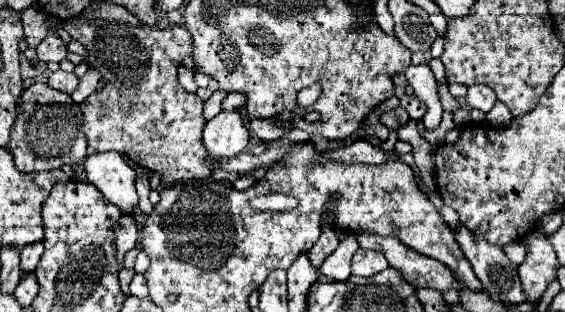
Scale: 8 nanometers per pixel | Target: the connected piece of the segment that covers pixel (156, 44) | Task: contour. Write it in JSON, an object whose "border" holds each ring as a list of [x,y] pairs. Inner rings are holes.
{"border":[[[82,16],[64,22],[64,30],[84,44],[90,52],[90,66],[108,80],[102,90],[80,104],[84,114],[82,128],[90,150],[116,150],[134,164],[160,172],[164,186],[206,178],[210,168],[204,166],[204,158],[212,156],[202,146],[204,102],[196,94],[188,94],[176,76],[182,58],[192,54],[190,32],[181,25],[158,30],[124,22],[84,20]],[[128,116],[138,128],[128,128]]]}

